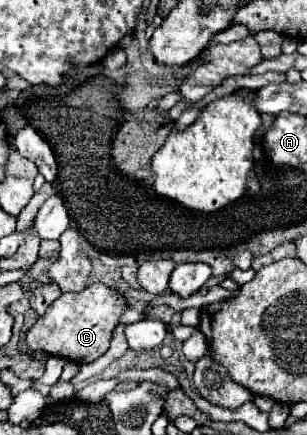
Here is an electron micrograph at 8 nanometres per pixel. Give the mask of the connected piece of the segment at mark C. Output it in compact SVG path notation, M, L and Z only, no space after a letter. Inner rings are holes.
M91 284L83 292L65 292L27 332L25 344L29 346L29 350L41 350L53 356L69 358L77 364L93 362L109 350L113 330L127 308L127 300L117 290L105 284Z

